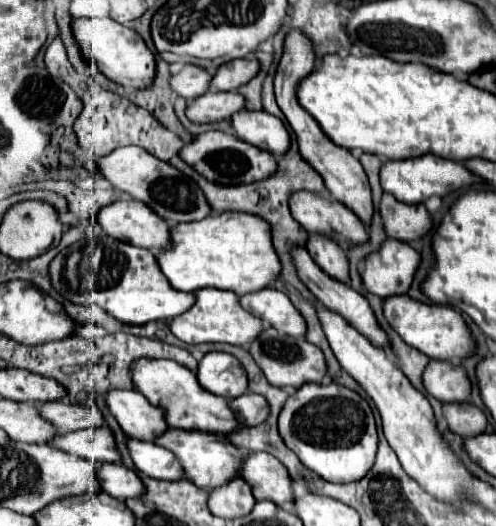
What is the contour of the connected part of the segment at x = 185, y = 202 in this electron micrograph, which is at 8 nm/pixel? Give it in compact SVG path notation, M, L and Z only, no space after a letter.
M123 146L113 150L113 154L99 158L99 172L119 190L127 192L131 198L145 202L161 218L173 222L193 222L211 214L211 206L197 186L195 180L179 172L169 162L163 162L139 146Z

